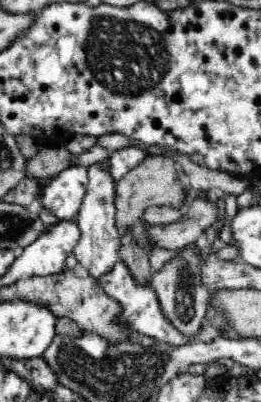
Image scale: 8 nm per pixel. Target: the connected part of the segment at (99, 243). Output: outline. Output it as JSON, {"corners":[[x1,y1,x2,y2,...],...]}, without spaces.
{"corners":[[111,156,105,162,97,162,87,168,89,170,89,188,83,198,83,204,77,214,77,222,81,228,81,240,75,246,75,258,79,260,79,270,83,274,89,274,95,280,101,280,107,276,115,264,121,260,121,234,115,228,115,194,117,194,117,182,111,176]]}

